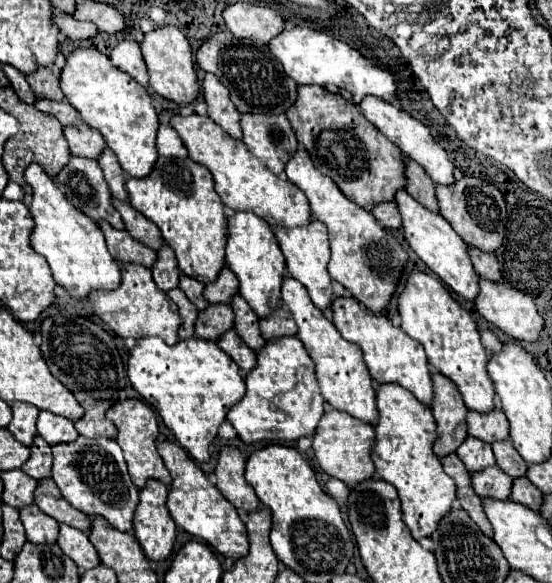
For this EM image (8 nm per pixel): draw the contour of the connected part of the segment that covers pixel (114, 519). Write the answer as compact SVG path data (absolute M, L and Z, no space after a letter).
M82 435L74 443L52 445L54 467L52 479L62 491L64 499L92 517L104 517L118 531L130 533L134 529L134 511L138 507L138 487L132 483L126 461L122 457L122 449L116 441L110 439L82 439Z

